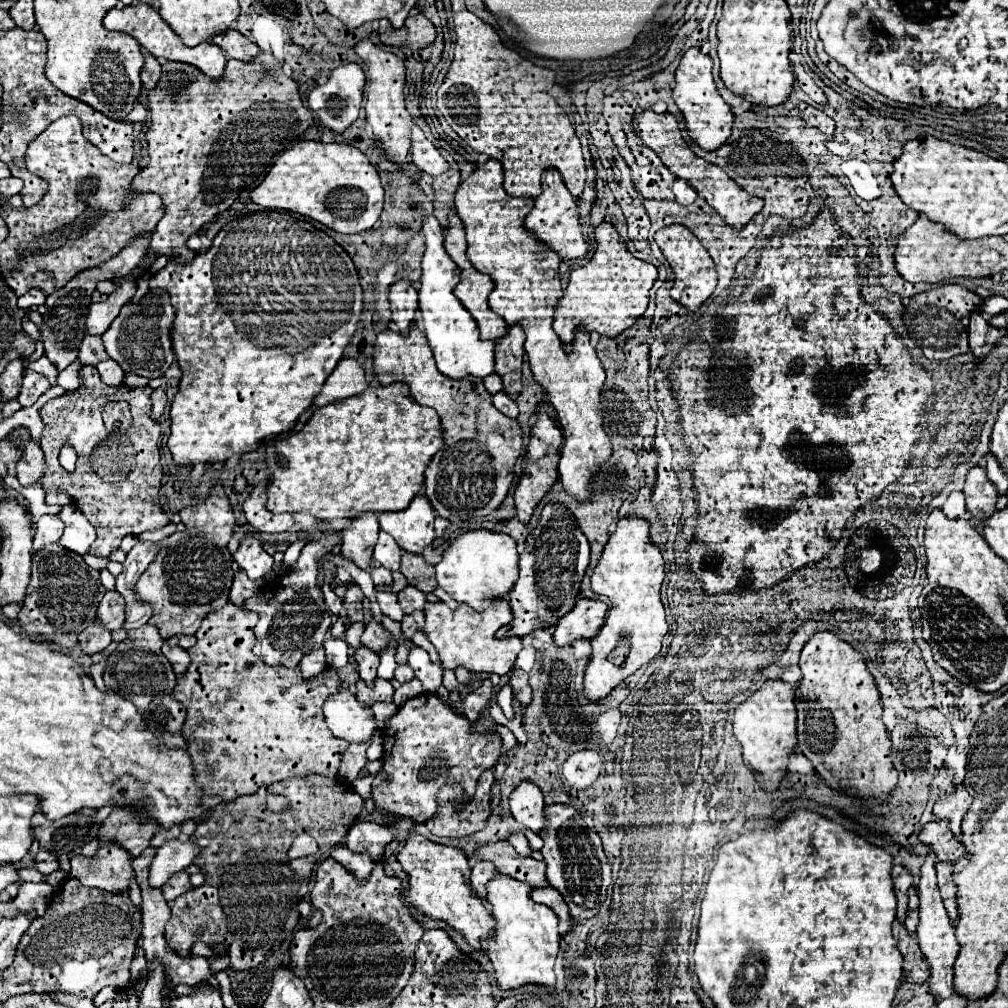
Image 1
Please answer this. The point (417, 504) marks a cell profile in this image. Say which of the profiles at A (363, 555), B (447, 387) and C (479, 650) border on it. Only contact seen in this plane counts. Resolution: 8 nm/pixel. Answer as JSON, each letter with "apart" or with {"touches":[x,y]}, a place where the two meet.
{"A":{"touches":[378,522]},"B":{"touches":[430,504]},"C":"apart"}

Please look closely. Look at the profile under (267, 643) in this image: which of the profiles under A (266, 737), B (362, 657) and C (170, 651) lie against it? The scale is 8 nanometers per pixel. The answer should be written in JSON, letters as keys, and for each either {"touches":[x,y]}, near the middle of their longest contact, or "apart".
{"A":{"touches":[255,639]},"B":"apart","C":"apart"}

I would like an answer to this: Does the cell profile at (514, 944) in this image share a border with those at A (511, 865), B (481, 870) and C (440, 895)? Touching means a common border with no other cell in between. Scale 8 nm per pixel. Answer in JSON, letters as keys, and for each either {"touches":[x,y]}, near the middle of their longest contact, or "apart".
{"A":{"touches":[516,879]},"B":{"touches":[485,886]},"C":{"touches":[494,922]}}

